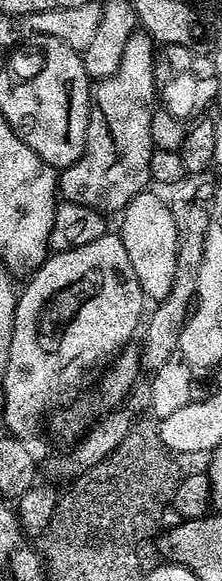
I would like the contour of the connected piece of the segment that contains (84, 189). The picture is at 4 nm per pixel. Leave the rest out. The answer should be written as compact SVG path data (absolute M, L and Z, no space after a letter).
M135 30L124 46L120 66L92 88L88 134L84 154L72 166L61 169L58 190L62 200L71 200L103 214L121 213L130 199L147 191L154 141L156 102L156 45L145 31Z

